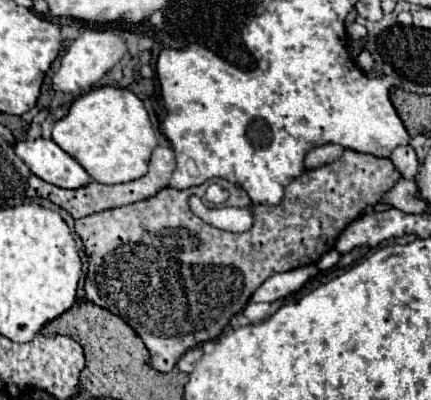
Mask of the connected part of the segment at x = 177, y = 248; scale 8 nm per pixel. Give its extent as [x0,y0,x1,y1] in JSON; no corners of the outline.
[75,150,401,372]

